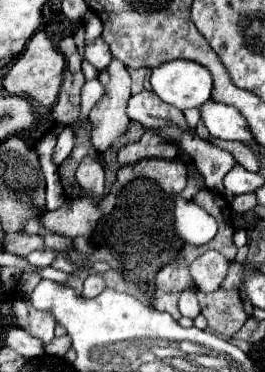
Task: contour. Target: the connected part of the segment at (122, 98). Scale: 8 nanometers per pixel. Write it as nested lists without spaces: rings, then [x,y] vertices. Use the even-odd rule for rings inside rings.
[[[111,58],[107,70],[99,74],[99,82],[105,86],[105,98],[91,110],[89,122],[93,126],[93,146],[105,152],[127,130],[125,106],[131,96],[131,78],[127,68]]]

